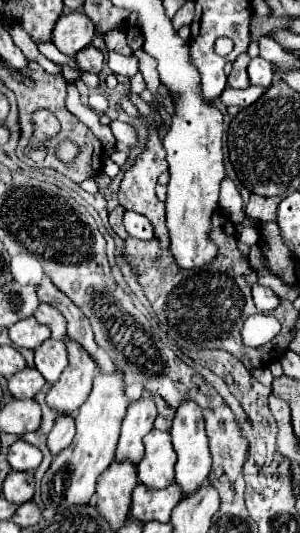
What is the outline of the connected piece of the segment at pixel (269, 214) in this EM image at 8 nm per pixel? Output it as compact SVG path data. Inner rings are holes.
M250 195L248 207L246 207L246 215L262 222L276 222L276 210L267 210L275 207L277 207L276 197L264 198L258 197L258 195Z

